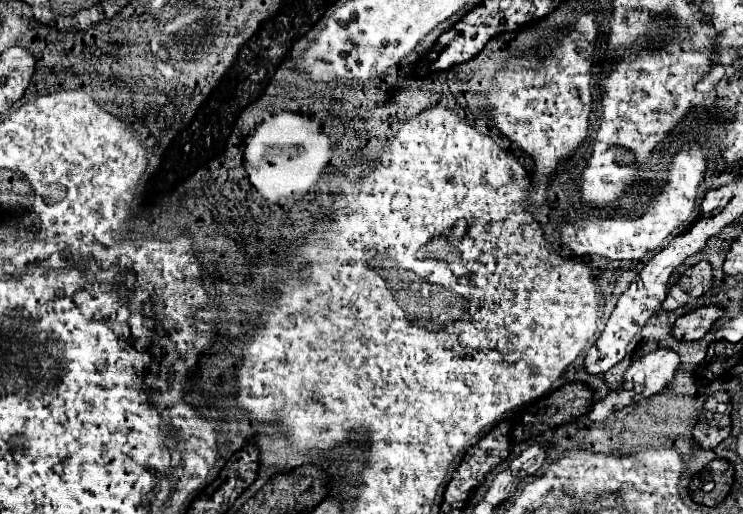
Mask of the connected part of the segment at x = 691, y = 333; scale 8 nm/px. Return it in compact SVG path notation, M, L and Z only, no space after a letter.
M708 304L708 306L700 306L684 316L680 316L674 324L674 330L672 334L676 338L682 338L682 340L700 340L704 338L714 322L726 312L724 306L716 306L716 304Z

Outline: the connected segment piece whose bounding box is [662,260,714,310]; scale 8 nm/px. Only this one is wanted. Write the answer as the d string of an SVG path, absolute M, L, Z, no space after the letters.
M706 260L698 262L696 266L682 272L680 280L672 286L666 300L662 302L662 308L676 310L676 308L684 306L686 302L690 302L692 298L700 298L702 294L706 294L712 288L712 282L714 282L714 274L712 274L710 262L706 262Z

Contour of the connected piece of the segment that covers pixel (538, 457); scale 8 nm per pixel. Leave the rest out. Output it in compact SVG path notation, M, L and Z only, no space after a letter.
M530 446L516 460L512 460L512 464L508 466L508 472L514 472L514 474L524 472L524 476L536 474L536 470L542 466L544 458L546 458L546 452L542 446Z

